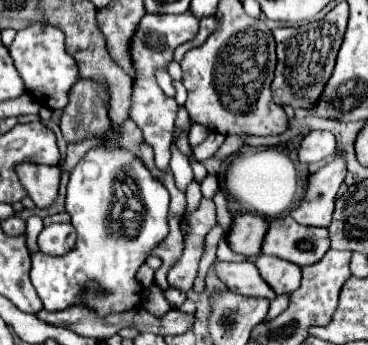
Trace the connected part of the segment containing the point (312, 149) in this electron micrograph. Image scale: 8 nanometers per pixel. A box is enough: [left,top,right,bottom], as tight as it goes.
[297,131,335,163]

